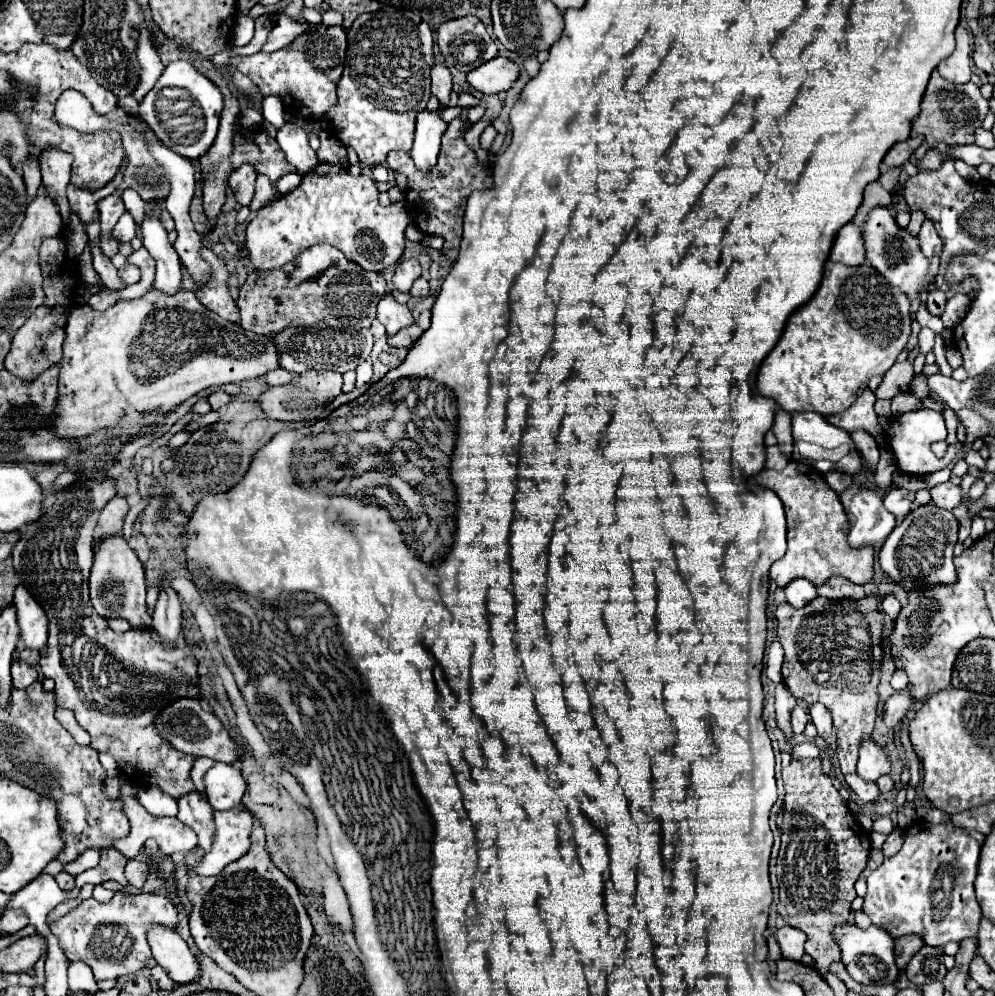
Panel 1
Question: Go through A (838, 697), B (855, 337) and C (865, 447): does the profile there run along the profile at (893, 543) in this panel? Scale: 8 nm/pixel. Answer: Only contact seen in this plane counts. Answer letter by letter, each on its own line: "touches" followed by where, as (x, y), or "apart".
A: touches (888, 576)
B: apart
C: apart

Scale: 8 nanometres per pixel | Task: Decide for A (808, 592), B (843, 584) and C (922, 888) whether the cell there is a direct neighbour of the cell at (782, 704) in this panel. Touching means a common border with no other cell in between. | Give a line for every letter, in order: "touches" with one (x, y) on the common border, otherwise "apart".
A: apart
B: apart
C: apart

